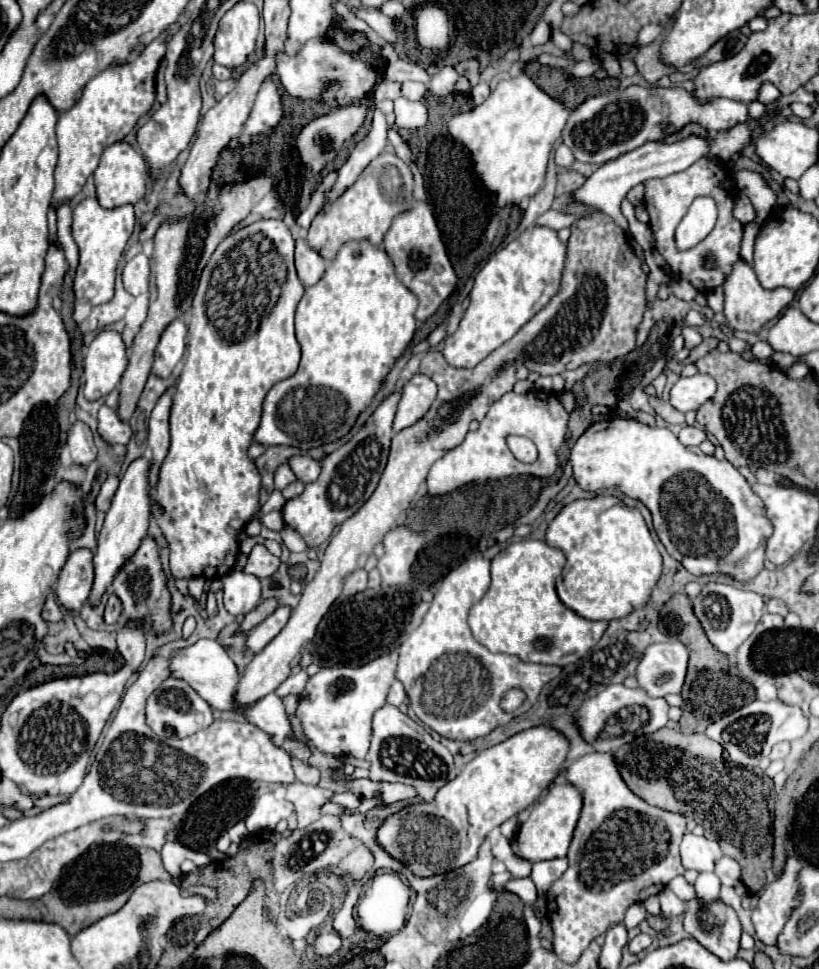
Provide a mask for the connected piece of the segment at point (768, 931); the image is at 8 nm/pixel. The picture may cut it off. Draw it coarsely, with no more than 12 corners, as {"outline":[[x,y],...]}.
{"outline":[[788,857],[782,875],[768,883],[752,911],[766,945],[802,903],[800,861]]}

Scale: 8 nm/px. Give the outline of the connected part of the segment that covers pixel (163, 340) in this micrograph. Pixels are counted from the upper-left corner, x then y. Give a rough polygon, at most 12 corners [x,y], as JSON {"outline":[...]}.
{"outline":[[174,319],[160,337],[152,373],[172,375],[184,355],[186,325]]}

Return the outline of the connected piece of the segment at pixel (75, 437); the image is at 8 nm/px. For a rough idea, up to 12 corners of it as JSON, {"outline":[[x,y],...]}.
{"outline":[[76,421],[68,433],[74,465],[92,465],[98,457],[90,429]]}

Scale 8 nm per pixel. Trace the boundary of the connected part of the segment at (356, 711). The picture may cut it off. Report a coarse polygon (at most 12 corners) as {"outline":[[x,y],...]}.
{"outline":[[398,653],[324,667],[296,711],[308,743],[364,759]]}

